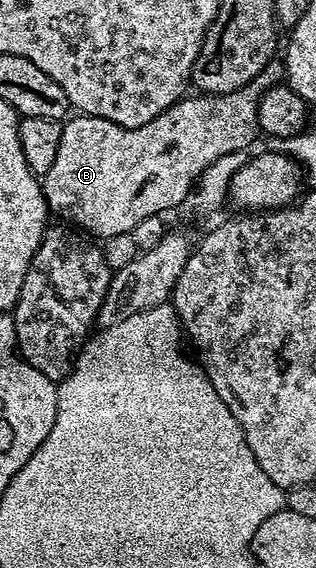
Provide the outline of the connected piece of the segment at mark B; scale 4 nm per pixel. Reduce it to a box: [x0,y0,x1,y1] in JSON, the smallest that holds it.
[42,60,285,240]

